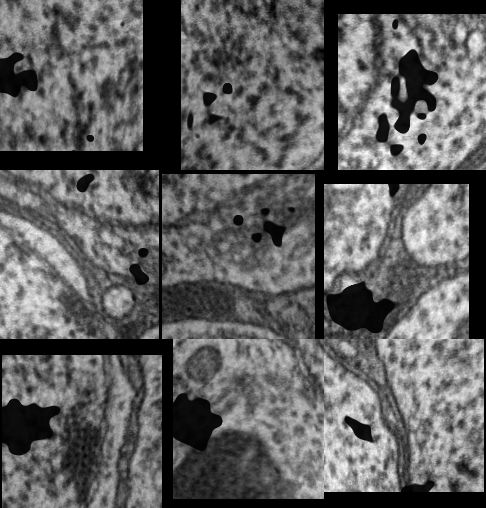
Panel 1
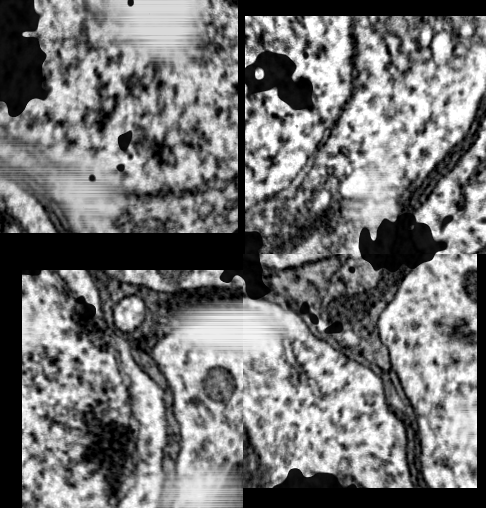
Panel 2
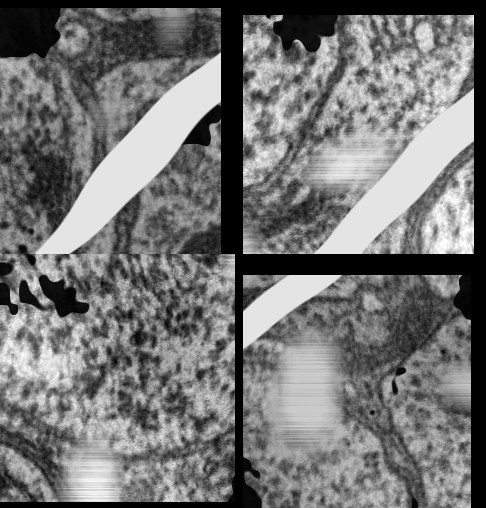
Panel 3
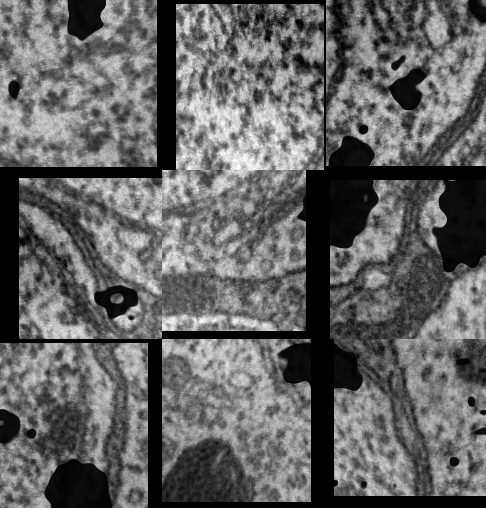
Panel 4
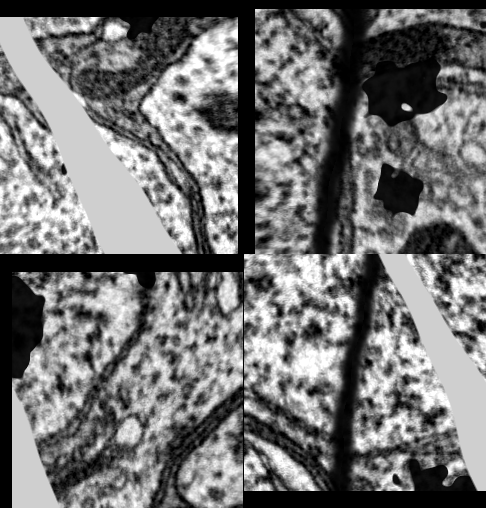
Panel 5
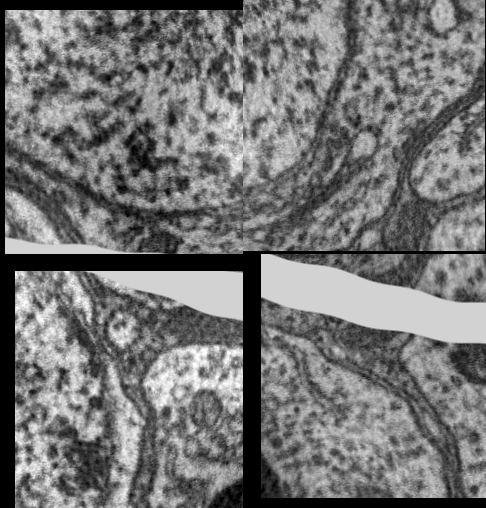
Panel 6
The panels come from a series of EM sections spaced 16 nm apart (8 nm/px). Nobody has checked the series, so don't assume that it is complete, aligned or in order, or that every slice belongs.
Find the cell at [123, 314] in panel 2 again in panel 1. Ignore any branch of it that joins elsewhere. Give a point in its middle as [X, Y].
[118, 300]

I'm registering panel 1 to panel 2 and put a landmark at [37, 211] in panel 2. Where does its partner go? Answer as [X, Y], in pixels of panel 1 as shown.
[53, 244]

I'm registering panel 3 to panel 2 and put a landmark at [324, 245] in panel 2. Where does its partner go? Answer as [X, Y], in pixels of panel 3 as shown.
[300, 232]

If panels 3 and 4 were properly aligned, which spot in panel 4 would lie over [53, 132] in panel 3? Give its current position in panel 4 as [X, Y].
[71, 388]

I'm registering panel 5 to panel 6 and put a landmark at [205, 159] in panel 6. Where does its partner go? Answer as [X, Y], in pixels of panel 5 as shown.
[400, 397]

